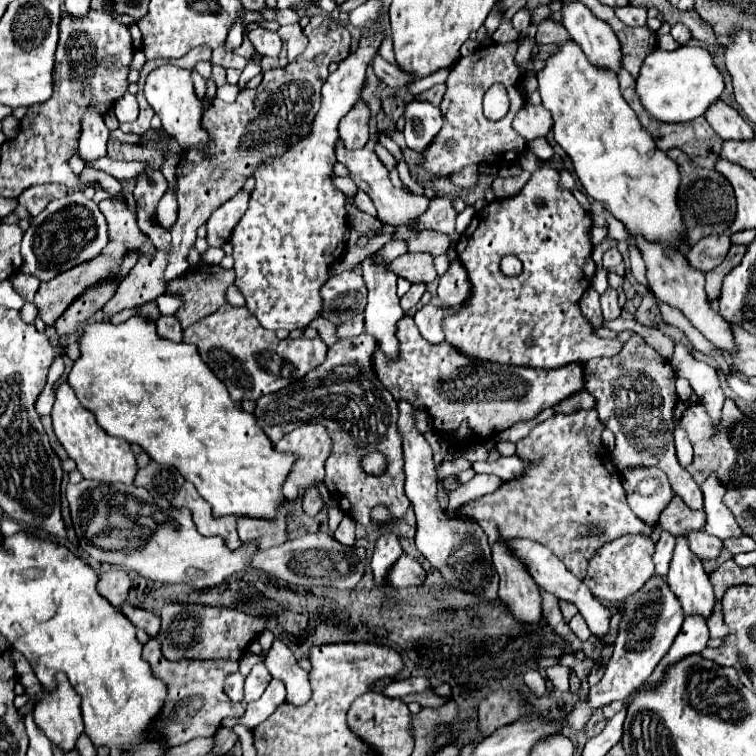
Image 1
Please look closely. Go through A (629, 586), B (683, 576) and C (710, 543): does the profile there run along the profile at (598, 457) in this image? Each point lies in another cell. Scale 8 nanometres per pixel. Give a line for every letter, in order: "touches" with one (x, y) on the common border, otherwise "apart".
A: touches (607, 542)
B: apart
C: apart

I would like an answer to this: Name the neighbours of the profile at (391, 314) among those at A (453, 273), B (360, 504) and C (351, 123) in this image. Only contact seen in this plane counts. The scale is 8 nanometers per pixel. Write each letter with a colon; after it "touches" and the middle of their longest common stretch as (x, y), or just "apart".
A: apart
B: touches (372, 334)
C: apart

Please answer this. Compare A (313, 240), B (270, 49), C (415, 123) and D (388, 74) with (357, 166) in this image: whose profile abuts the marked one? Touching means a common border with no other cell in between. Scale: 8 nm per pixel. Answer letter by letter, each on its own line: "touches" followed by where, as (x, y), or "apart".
A: touches (334, 149)
B: apart
C: apart
D: apart

